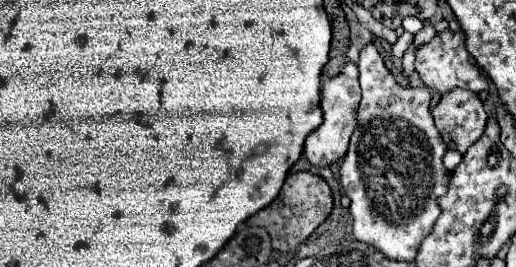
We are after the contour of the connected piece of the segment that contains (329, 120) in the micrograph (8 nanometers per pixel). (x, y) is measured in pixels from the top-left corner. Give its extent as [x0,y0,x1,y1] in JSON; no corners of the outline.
[304,75,360,167]

